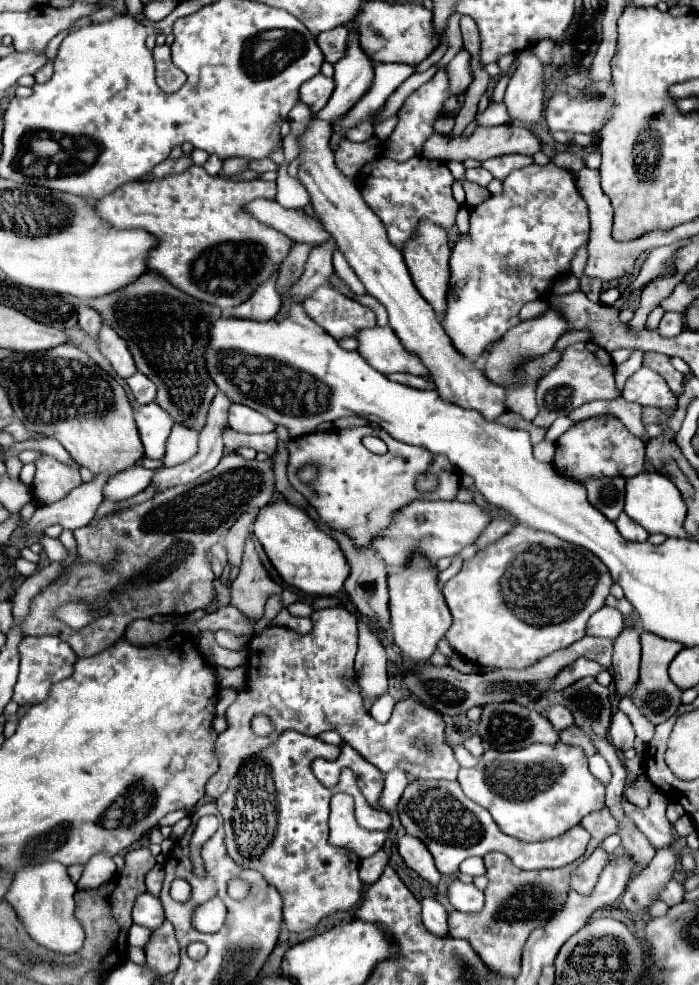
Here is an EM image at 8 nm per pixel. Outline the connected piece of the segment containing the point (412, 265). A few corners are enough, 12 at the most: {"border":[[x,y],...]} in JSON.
{"border":[[424,221],[402,249],[420,295],[446,315],[450,247]]}

